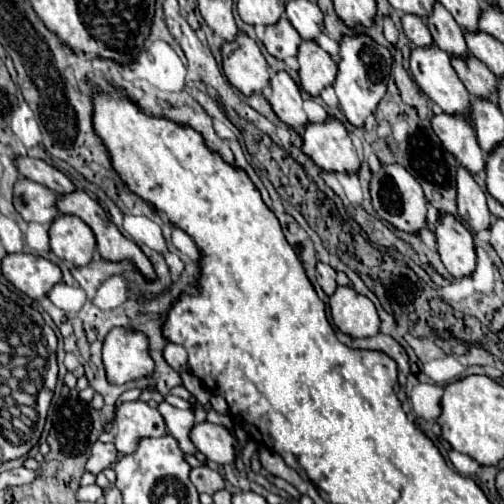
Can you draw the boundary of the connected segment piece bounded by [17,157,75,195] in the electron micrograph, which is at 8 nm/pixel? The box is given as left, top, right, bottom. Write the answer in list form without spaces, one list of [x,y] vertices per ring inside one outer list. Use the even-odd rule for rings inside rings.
[[[19,157],[17,159],[17,167],[19,173],[31,181],[37,181],[45,187],[49,187],[51,191],[55,191],[57,195],[67,195],[75,191],[75,185],[55,167],[47,165],[41,159],[31,159],[31,157]]]

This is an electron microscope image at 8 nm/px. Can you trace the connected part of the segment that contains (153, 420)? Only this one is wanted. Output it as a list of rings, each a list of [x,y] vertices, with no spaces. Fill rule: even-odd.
[[[143,401],[123,403],[115,413],[115,423],[115,447],[123,455],[133,453],[141,439],[161,437],[167,433],[161,413]]]

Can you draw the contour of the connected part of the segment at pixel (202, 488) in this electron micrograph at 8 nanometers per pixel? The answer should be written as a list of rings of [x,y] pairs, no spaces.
[[[193,467],[189,471],[189,479],[193,479],[193,485],[199,493],[213,495],[215,491],[223,489],[223,477],[209,467]]]

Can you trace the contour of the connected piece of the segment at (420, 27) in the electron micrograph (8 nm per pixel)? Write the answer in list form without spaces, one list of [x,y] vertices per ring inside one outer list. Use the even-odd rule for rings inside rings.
[[[403,15],[403,29],[407,39],[415,45],[415,47],[429,47],[433,45],[433,37],[425,25],[423,19],[419,19],[417,15]]]

